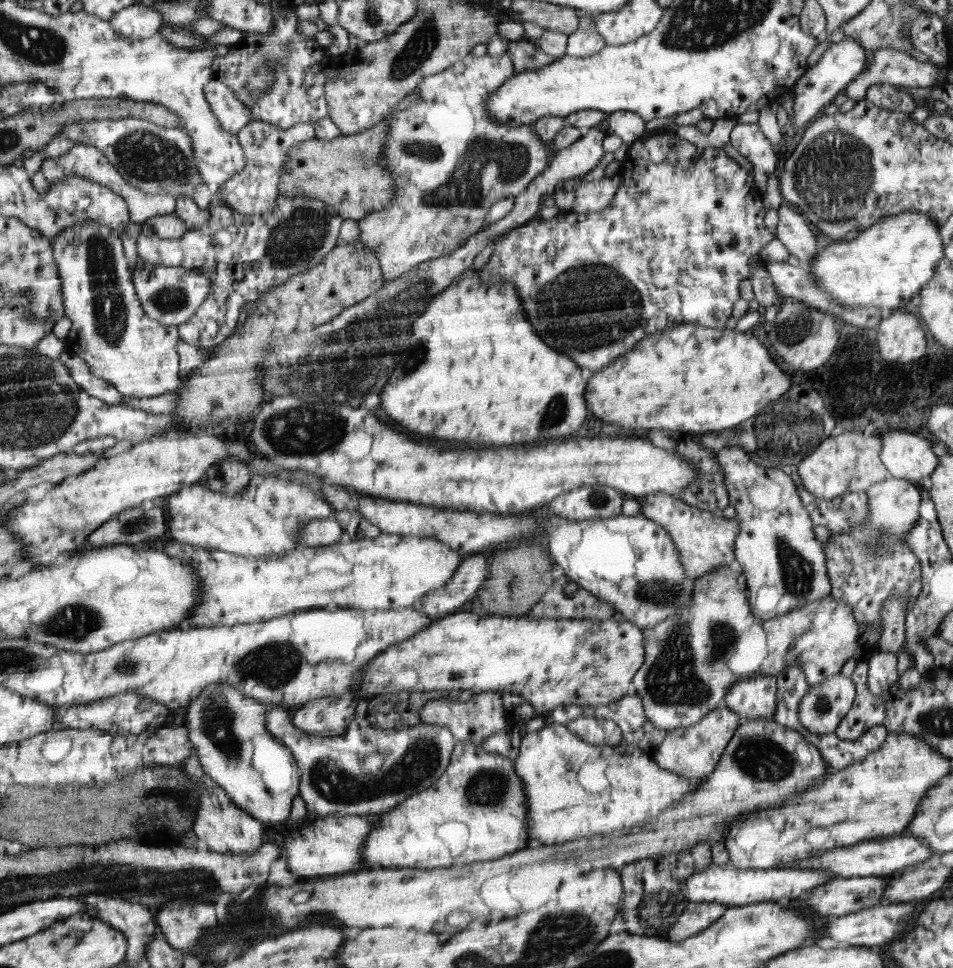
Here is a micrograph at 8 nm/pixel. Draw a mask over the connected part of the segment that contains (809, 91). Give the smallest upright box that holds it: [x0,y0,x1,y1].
[786,37,866,134]

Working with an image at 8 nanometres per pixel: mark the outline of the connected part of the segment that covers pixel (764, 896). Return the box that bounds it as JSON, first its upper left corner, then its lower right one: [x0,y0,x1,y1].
[680,864,831,908]

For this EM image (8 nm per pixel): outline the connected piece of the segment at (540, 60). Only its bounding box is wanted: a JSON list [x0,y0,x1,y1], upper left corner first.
[507,39,556,72]

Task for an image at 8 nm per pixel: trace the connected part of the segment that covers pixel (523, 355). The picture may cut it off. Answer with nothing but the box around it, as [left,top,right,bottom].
[379,269,590,448]

